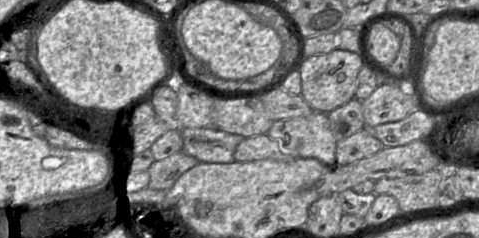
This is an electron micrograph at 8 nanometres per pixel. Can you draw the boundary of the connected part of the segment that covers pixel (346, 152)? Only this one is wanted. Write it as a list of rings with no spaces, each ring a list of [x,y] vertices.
[[[364,127],[355,134],[337,142],[336,164],[353,163],[376,154],[382,148],[382,142],[372,136],[368,128]]]

